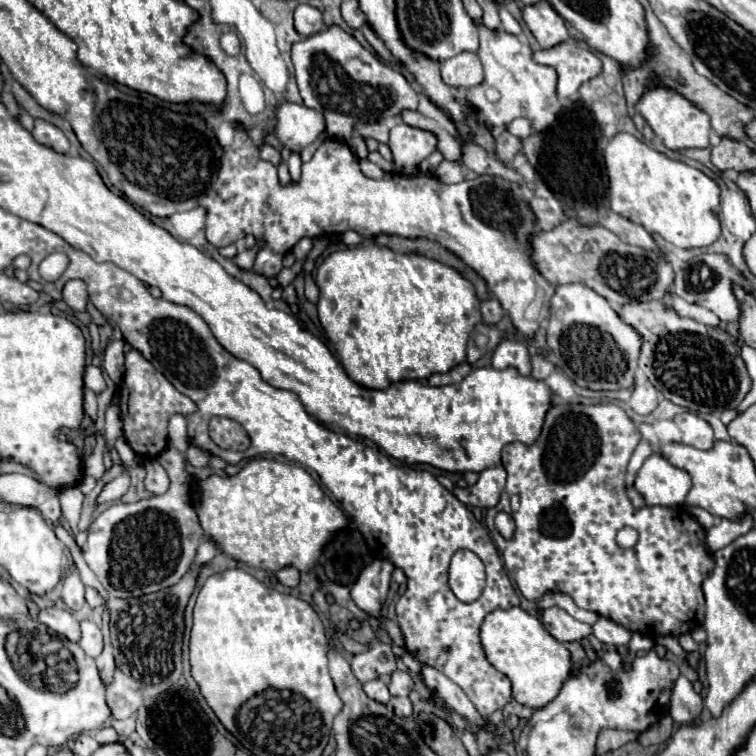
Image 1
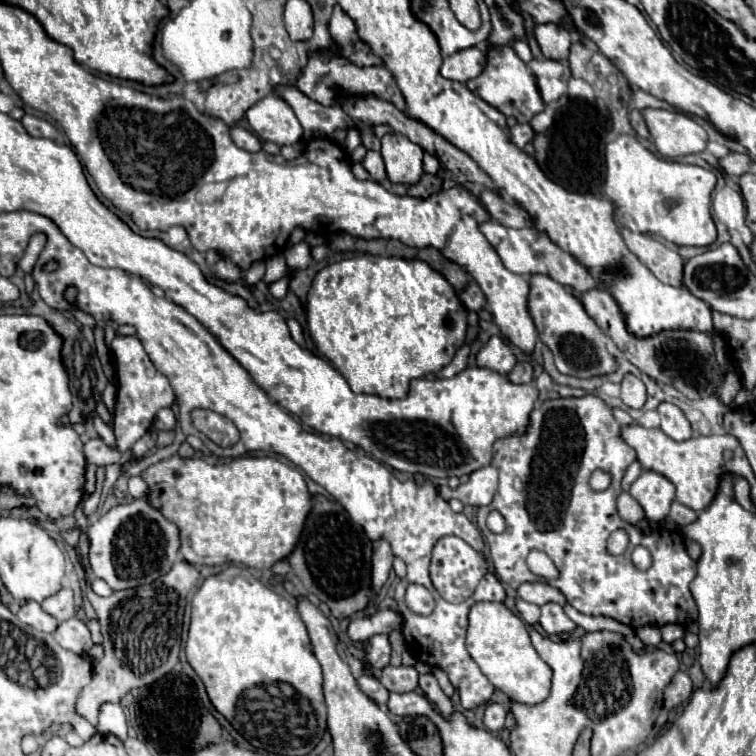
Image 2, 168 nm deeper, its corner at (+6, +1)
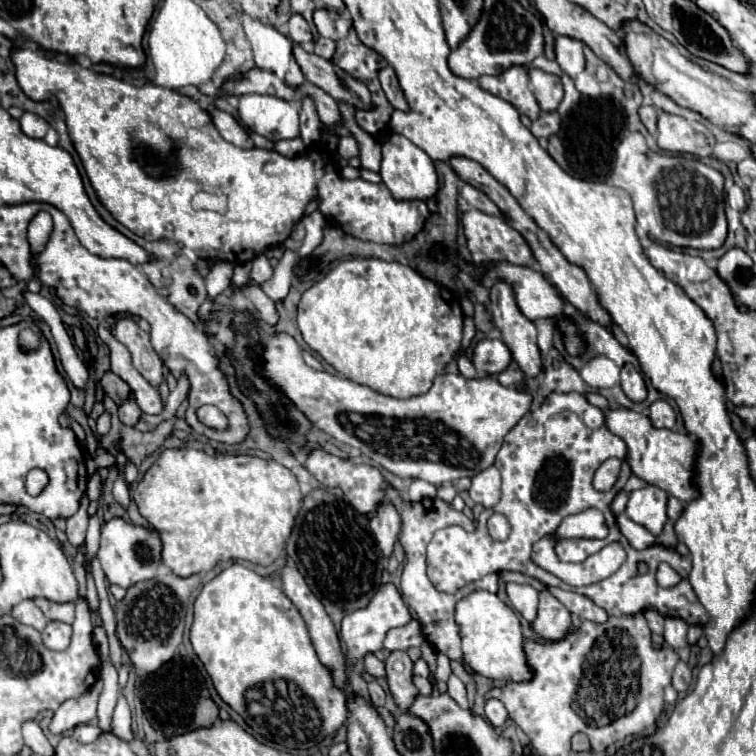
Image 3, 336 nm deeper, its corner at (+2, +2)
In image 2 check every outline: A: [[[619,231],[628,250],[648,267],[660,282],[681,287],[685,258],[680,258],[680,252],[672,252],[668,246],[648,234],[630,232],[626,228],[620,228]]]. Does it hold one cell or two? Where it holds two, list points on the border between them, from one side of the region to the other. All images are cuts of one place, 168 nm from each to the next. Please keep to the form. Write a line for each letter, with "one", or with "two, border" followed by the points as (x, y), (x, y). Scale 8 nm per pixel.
A: one

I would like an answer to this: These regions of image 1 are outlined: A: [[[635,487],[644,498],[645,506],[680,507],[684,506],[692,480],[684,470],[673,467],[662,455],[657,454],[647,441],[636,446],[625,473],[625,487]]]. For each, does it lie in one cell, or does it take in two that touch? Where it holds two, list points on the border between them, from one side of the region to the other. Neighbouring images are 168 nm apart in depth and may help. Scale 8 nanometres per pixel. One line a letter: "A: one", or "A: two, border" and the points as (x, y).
A: two, border (653, 450), (637, 471), (634, 485)

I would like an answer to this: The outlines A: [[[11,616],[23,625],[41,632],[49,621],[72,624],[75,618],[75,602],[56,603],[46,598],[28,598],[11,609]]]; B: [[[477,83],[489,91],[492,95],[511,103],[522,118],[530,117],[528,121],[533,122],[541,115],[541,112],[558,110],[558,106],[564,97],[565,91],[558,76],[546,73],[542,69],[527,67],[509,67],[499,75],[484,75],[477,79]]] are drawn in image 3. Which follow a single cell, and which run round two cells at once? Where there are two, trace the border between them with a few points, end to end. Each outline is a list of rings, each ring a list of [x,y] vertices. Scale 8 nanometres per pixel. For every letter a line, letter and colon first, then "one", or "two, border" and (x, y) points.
A: two, border (33, 598), (33, 602), (49, 620)
B: two, border (529, 68), (529, 86), (541, 111)

